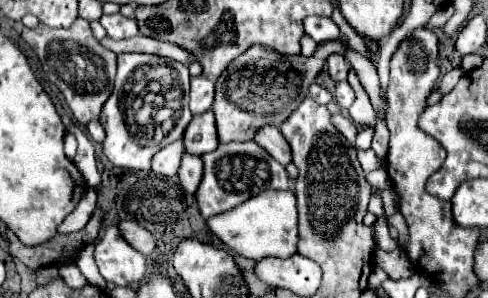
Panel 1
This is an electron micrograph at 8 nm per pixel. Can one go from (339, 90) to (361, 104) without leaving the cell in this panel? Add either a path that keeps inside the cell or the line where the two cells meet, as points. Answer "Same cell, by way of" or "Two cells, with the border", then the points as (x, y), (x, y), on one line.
Two cells, with the border (347, 80), (348, 83), (351, 84), (352, 89), (355, 91), (356, 94), (355, 101), (349, 109)

